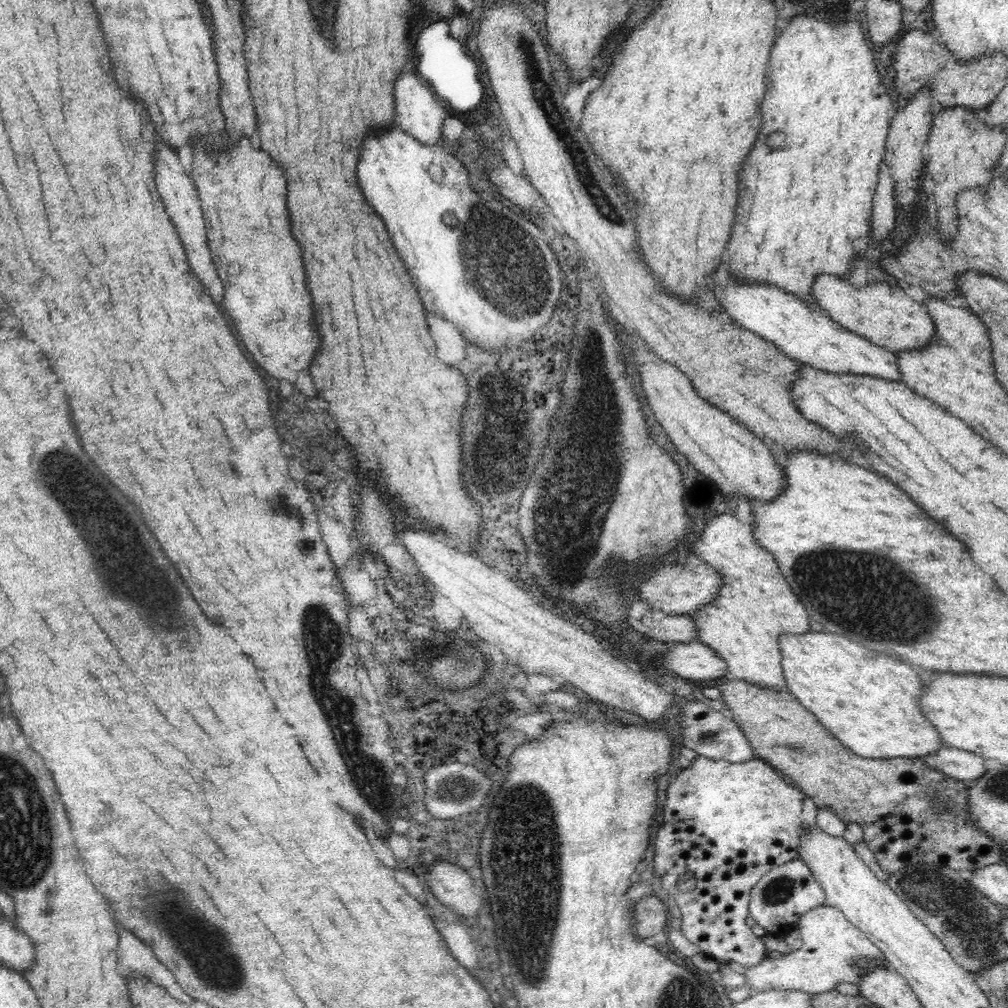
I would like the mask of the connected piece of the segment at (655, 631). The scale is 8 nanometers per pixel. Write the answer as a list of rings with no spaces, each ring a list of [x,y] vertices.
[[[649,609],[639,620],[649,628],[644,634],[650,640],[660,642],[687,643],[697,637],[694,621],[686,615],[666,615],[660,620],[654,618],[654,610]]]

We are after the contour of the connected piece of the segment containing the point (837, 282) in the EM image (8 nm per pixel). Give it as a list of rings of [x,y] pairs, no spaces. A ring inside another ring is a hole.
[[[818,273],[813,280],[812,293],[817,305],[829,312],[834,322],[894,354],[922,350],[930,337],[936,336],[935,324],[925,305],[913,300],[898,286],[886,282],[858,286],[830,273]]]

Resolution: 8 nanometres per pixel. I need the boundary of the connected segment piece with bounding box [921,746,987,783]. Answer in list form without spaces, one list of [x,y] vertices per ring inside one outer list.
[[[948,746],[938,749],[935,754],[924,755],[921,759],[926,766],[937,769],[954,780],[967,783],[976,780],[987,770],[984,765],[985,758]]]

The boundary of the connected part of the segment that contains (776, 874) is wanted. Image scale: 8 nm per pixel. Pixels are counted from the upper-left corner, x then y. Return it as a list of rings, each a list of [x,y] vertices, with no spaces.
[[[800,859],[775,866],[760,878],[750,893],[749,915],[767,934],[775,935],[784,928],[790,929],[800,917],[818,905],[824,905],[826,893],[814,878],[810,867]]]

